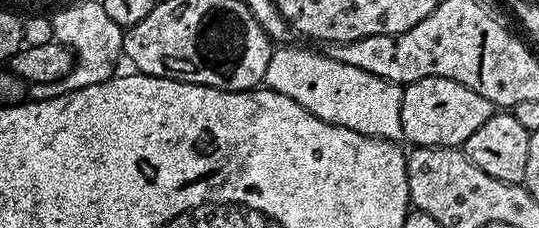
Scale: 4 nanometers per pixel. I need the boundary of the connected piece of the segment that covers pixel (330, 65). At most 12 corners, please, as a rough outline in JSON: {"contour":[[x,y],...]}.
{"contour":[[273,51],[264,84],[319,120],[399,141],[401,85],[323,51]]}

